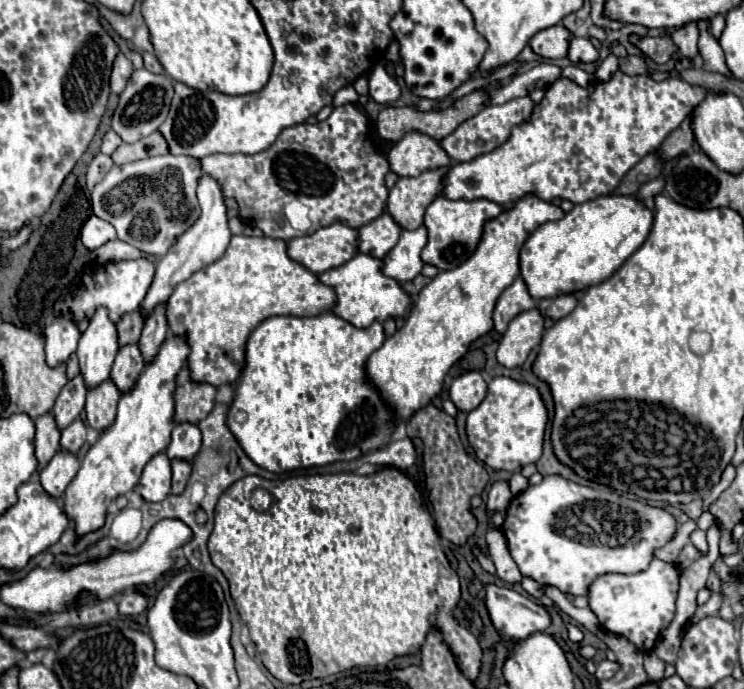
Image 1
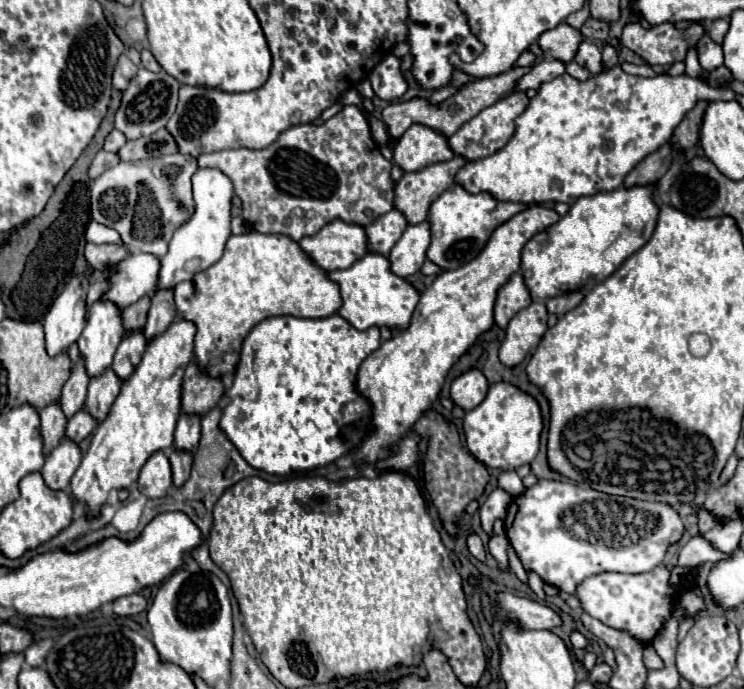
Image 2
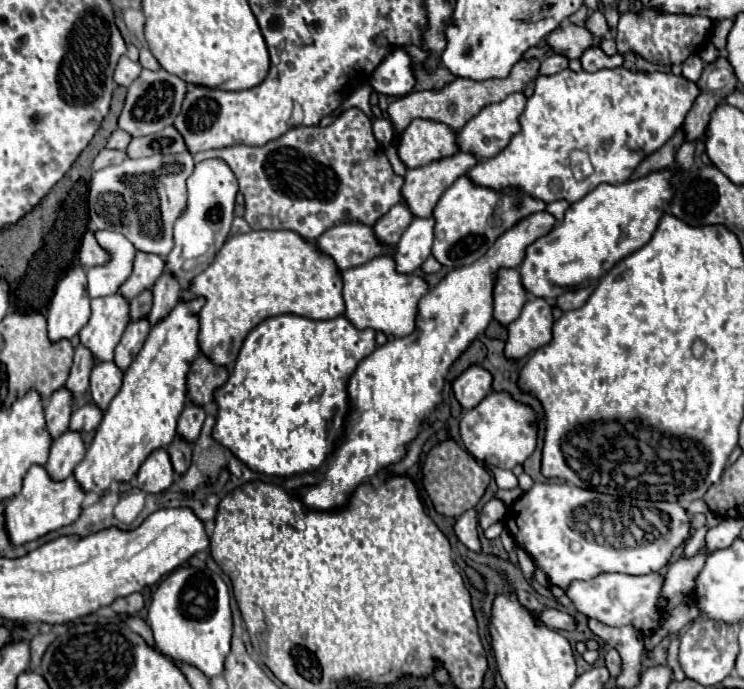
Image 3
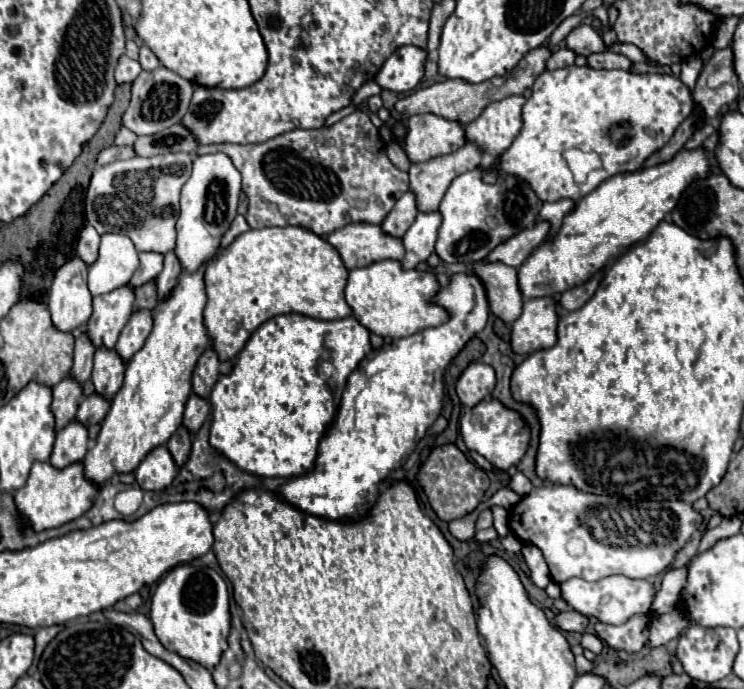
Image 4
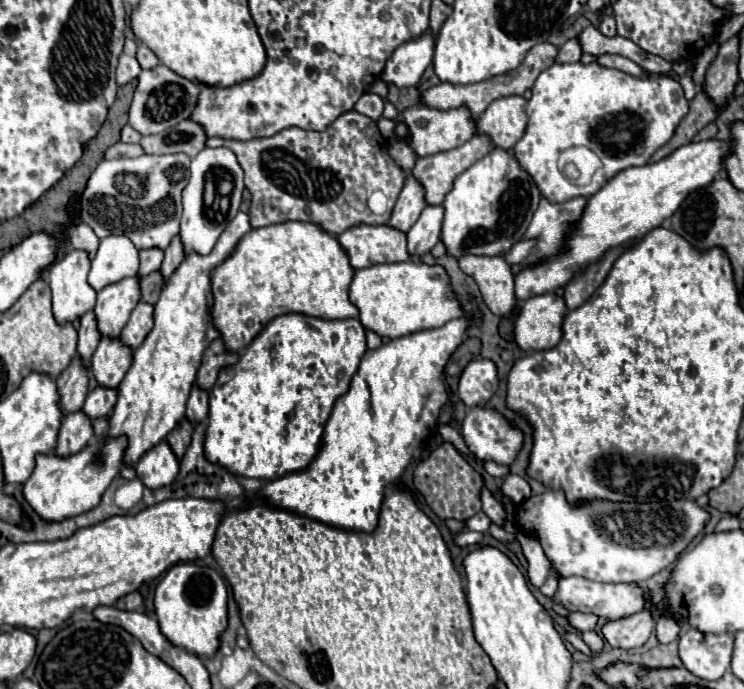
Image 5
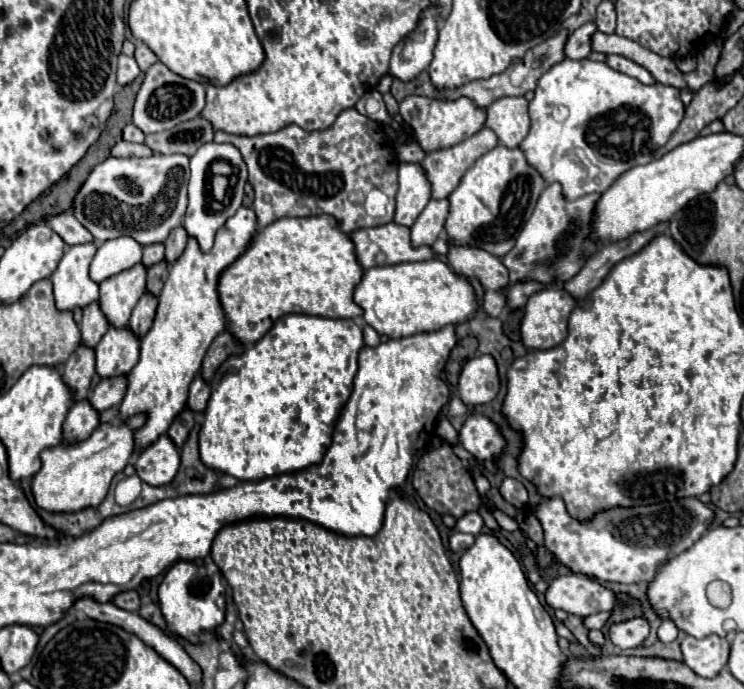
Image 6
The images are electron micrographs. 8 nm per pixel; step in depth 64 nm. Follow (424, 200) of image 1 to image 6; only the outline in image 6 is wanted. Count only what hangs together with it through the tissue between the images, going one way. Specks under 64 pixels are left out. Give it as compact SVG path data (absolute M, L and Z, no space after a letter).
M482 128L468 140L426 154L426 158L420 162L426 178L432 186L432 200L444 200L450 196L450 192L458 186L464 172L486 152L490 152L498 144L496 134L490 128Z

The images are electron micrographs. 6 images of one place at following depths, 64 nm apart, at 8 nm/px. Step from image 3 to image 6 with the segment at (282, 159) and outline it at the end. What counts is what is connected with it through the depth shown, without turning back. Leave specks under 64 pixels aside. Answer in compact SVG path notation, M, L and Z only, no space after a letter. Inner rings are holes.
M354 108L340 112L336 122L326 130L308 132L300 126L286 126L274 134L258 134L258 136L232 136L226 132L216 132L214 142L232 144L244 156L248 166L248 182L254 188L254 212L258 218L258 226L268 226L280 218L308 218L308 216L332 216L342 232L352 232L358 228L370 228L388 224L394 218L394 198L398 192L398 160L394 156L392 146L388 146L388 138L384 134L382 124L368 120L358 114ZM372 188L380 188L386 196L390 196L388 214L384 218L372 218L364 212L364 198Z

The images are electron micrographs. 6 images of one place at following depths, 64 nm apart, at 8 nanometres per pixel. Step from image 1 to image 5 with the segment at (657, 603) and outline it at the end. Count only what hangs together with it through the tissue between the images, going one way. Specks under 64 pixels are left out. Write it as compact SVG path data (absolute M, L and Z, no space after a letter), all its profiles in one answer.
M570 576L570 578L560 578L558 580L558 590L556 590L556 598L558 602L566 608L566 610L574 610L574 612L590 612L596 616L602 616L606 620L622 620L624 616L632 616L636 612L642 612L646 606L646 598L644 598L644 588L640 588L638 584L602 584L602 582L592 582L580 576Z

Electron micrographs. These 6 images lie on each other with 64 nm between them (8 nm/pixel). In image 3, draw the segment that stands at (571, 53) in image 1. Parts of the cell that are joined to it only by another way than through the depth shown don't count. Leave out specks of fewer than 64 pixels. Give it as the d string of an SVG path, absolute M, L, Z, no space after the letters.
M590 46L582 56L580 56L580 64L586 72L598 72L602 68L616 68L622 66L622 56L614 54L612 58L606 56L598 46Z

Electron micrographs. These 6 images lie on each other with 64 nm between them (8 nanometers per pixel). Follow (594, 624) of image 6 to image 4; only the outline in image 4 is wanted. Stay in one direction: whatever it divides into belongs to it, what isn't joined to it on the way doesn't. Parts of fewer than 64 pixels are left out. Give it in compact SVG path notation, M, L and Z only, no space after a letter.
M568 610L568 612L558 612L554 614L552 622L560 628L560 630L566 630L566 632L584 632L586 624L588 624L588 618L576 610Z

